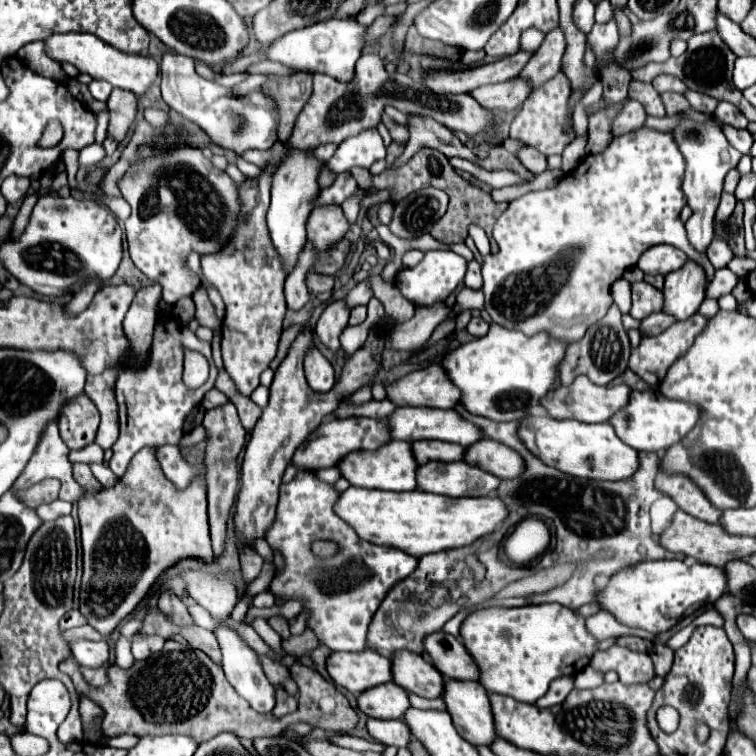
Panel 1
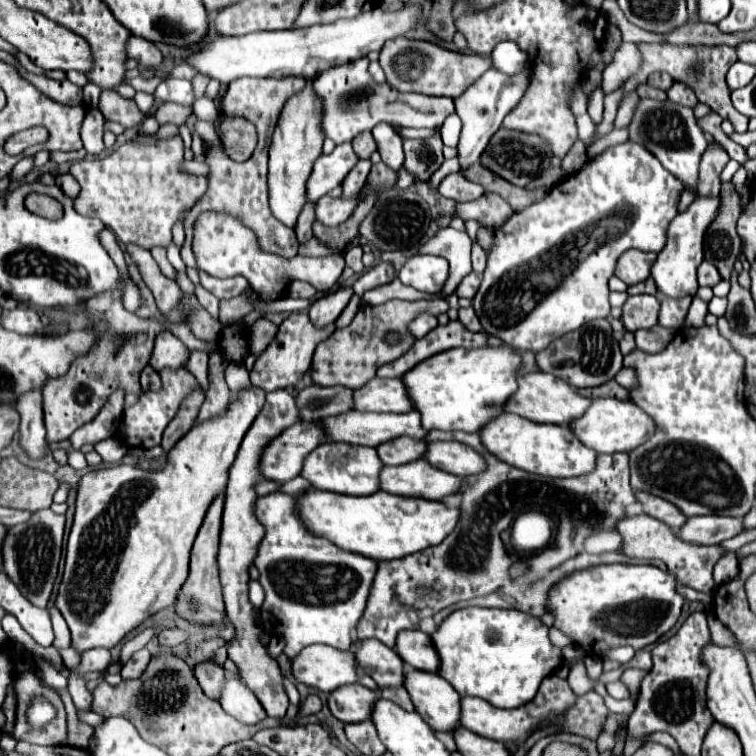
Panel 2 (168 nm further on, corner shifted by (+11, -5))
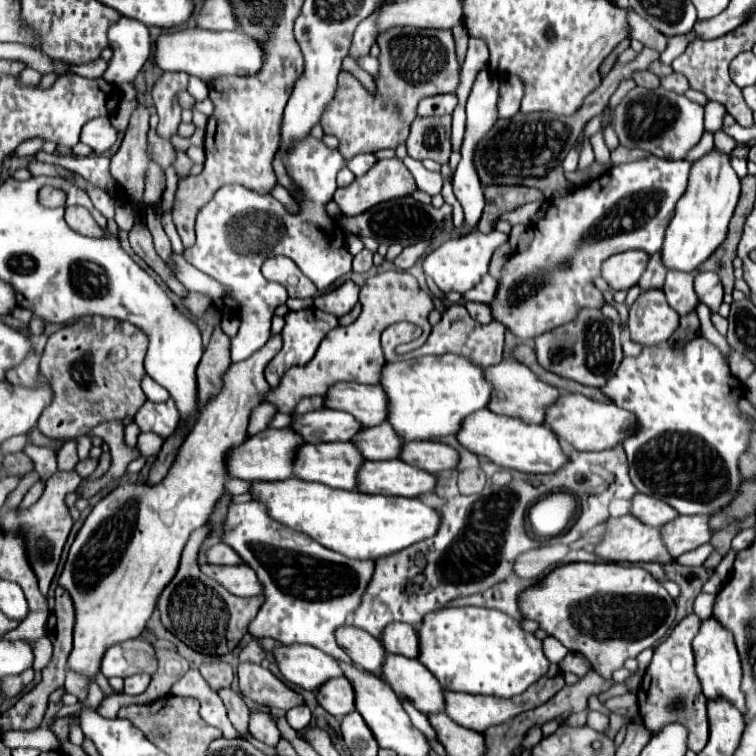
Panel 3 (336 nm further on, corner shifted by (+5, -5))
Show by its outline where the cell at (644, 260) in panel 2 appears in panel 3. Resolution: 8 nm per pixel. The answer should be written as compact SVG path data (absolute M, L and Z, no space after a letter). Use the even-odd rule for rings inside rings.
M626 251L614 257L608 257L600 269L602 279L610 285L612 291L620 291L620 289L626 291L638 283L640 275L648 265L648 259L650 255L642 251Z

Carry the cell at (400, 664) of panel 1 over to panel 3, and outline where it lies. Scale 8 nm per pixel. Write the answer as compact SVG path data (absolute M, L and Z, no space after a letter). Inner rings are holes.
M342 625L334 631L334 637L358 667L378 673L386 651L382 651L382 643L376 637L370 637L370 633L352 625Z

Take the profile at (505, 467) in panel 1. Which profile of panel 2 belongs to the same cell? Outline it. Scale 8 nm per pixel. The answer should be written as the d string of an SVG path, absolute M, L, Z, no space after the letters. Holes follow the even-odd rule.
M434 441L428 443L428 457L432 465L454 473L458 477L472 477L486 471L486 459L472 447L458 441Z

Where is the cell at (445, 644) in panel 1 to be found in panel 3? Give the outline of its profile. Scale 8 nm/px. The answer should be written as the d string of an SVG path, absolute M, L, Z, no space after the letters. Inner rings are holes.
M402 623L386 625L380 641L388 653L398 653L412 659L418 657L418 635L410 625L402 625Z

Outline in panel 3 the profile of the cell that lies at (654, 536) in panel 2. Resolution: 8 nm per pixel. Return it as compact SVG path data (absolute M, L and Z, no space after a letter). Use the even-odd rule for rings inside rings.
M624 515L624 517L610 517L604 523L604 535L602 541L594 547L594 555L612 561L612 563L640 563L640 561L656 561L656 563L668 563L672 561L670 553L666 553L666 547L662 545L660 533L656 527L642 525L636 517Z

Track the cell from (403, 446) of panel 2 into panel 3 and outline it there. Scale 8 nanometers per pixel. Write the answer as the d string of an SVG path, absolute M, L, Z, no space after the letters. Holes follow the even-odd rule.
M382 423L376 427L360 429L350 443L356 445L360 455L370 461L384 461L384 459L398 459L402 439L394 433L390 423Z

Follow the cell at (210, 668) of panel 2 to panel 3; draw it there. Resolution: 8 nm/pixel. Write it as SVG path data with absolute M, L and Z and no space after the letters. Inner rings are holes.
M230 687L228 689L220 689L218 691L220 699L224 701L226 705L226 711L228 711L228 717L234 725L234 729L240 733L240 737L246 739L246 735L250 733L248 731L248 721L250 721L250 709L244 701L244 697L240 693L234 693Z

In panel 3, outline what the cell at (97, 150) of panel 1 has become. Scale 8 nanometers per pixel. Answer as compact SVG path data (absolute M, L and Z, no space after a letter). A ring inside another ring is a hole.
M102 117L102 119L90 121L84 125L80 141L86 143L88 147L92 147L94 153L104 153L116 143L116 135L118 135L118 131L112 127L110 119Z

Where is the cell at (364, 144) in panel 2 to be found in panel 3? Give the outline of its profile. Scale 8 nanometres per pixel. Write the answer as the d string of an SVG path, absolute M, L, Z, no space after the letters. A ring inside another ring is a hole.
M392 27L386 33L378 37L380 45L380 71L374 77L376 91L370 93L350 71L342 71L338 75L338 89L334 99L328 103L320 117L320 125L326 135L332 135L340 141L338 151L346 157L352 159L358 153L376 153L380 149L396 149L400 143L408 139L410 123L416 119L416 107L420 99L440 95L440 93L454 93L458 87L458 75L460 75L460 65L456 59L456 49L454 49L454 37L452 31L438 31L438 29L416 29L416 27Z

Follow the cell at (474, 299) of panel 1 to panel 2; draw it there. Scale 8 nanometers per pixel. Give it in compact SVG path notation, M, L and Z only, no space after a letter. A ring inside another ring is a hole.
M434 299L434 301L388 301L384 305L364 305L356 313L354 321L344 327L336 329L326 341L322 341L316 347L314 361L312 361L312 379L318 385L330 387L330 385L342 385L348 389L360 389L364 387L374 375L380 365L386 365L400 355L404 355L412 345L410 345L410 335L408 335L408 323L422 311L430 311L432 315L440 315L448 311L448 301L446 299ZM388 333L396 333L400 339L394 345L388 345L384 339Z

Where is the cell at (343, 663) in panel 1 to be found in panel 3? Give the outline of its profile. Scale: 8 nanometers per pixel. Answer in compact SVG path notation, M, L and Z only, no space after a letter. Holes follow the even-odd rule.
M280 645L274 647L272 655L284 679L300 689L314 691L330 677L342 675L334 657L312 645Z

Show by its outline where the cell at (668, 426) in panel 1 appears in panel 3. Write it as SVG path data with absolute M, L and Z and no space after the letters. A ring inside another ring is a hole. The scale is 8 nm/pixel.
M562 393L552 405L546 407L544 425L552 429L560 443L572 445L576 451L602 451L622 443L628 431L634 429L634 415L618 409L614 403L598 403L584 395Z

